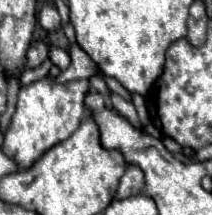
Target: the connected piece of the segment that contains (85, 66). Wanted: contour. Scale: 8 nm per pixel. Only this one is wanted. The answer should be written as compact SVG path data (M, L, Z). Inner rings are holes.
M70 23L64 25L63 28L66 37L70 39L72 43L72 49L70 49L70 55L72 55L72 63L68 69L64 69L58 77L56 77L56 83L68 83L68 81L76 81L76 79L88 79L92 77L98 69L96 69L96 63L76 45L76 39L74 39L74 27Z

